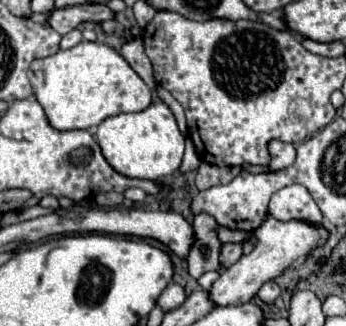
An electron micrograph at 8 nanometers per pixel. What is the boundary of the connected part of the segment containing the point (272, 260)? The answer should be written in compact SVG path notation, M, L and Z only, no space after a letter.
M269 216L255 232L255 248L253 252L241 256L233 266L221 272L221 276L213 282L209 290L209 298L215 306L237 306L247 304L253 300L257 290L277 276L281 276L299 256L309 254L315 246L325 244L327 230L321 226L309 226L307 222L291 220L291 222L279 222L273 216Z

